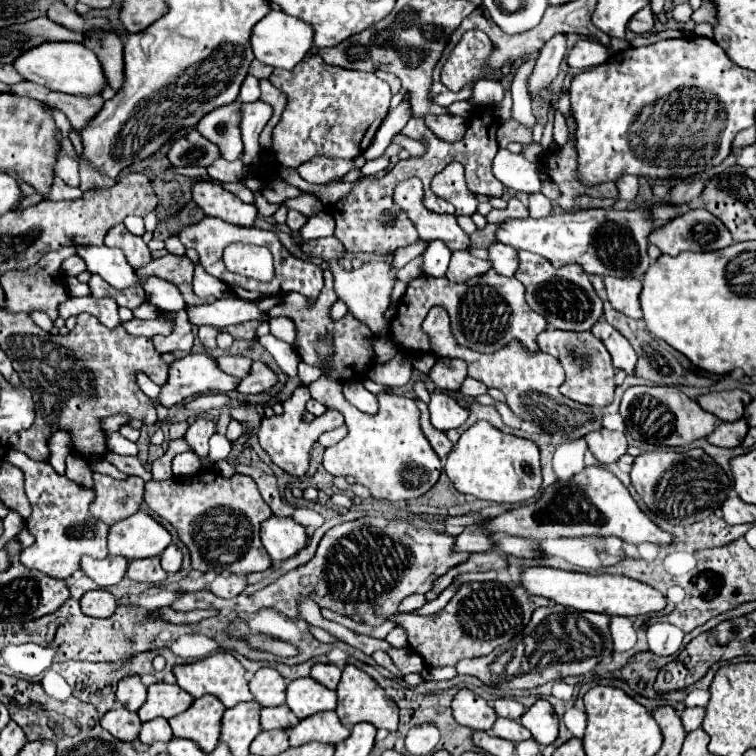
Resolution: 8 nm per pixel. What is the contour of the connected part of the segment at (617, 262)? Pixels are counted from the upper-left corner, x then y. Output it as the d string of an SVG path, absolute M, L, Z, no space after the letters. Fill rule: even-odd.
M579 210L551 214L545 218L509 218L497 228L497 240L517 250L529 250L545 256L555 268L567 264L579 264L587 274L617 276L617 278L641 278L649 268L647 236L651 234L645 212L637 210ZM607 216L607 226L605 226Z

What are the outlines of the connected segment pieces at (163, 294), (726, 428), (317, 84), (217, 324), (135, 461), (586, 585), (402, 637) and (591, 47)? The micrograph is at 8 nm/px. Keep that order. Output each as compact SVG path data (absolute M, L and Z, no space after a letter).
M151 276L145 280L143 288L147 292L147 300L151 300L151 304L155 304L163 312L179 312L185 308L183 296L177 286L165 280L157 280L155 276Z
M743 418L737 420L737 422L721 422L721 424L713 430L713 434L709 434L707 440L709 440L713 446L735 448L735 446L739 446L739 444L743 442L747 430L749 430L749 426L747 426L747 422L745 422Z
M319 54L301 60L293 70L275 68L269 82L287 94L289 102L273 130L273 150L281 166L299 168L313 156L347 158L361 156L389 112L391 90L373 72L329 66Z
M239 297L221 298L215 300L211 306L187 306L185 308L189 322L193 326L213 326L219 330L225 330L227 326L249 322L249 320L261 320L267 322L269 316L263 314L256 303L244 301Z
M108 451L104 459L113 464L119 471L127 475L139 476L148 482L152 480L152 474L149 473L141 464L137 456L122 456L114 452Z
M525 568L521 584L531 594L545 596L557 604L565 604L581 612L599 612L609 616L631 618L641 614L657 614L667 606L667 600L659 590L627 576L613 576L613 574L591 576L591 574L579 574L579 572L565 572L557 568Z
M401 626L394 627L386 640L397 649L404 648L408 644L406 632Z
M579 40L567 56L567 64L571 68L593 68L599 64L605 64L609 56L605 56L605 48L601 48L601 44L597 44L597 40Z

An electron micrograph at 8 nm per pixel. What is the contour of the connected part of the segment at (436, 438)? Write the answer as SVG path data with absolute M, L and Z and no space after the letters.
M415 400L415 402L417 402L417 406L419 406L419 410L421 410L421 428L423 428L423 434L427 436L427 440L429 440L429 444L433 446L433 450L437 452L437 456L439 456L441 460L445 460L447 454L449 454L451 448L453 448L453 442L447 440L445 432L439 432L437 428L433 428L433 424L429 422L427 404L425 404L423 400Z

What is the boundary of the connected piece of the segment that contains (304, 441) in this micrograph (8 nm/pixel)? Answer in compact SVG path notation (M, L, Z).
M305 386L297 388L289 400L282 402L283 414L281 416L273 416L273 418L263 418L261 428L257 432L259 444L271 456L273 464L277 464L283 472L287 472L291 476L305 476L305 472L309 468L309 460L311 460L311 450L313 450L313 444L317 442L317 438L325 430L333 430L333 428L343 424L343 416L339 412L333 412L333 410L327 410L323 416L315 418L313 422L303 422L301 414L305 412L309 398L311 396L309 396L309 390Z

